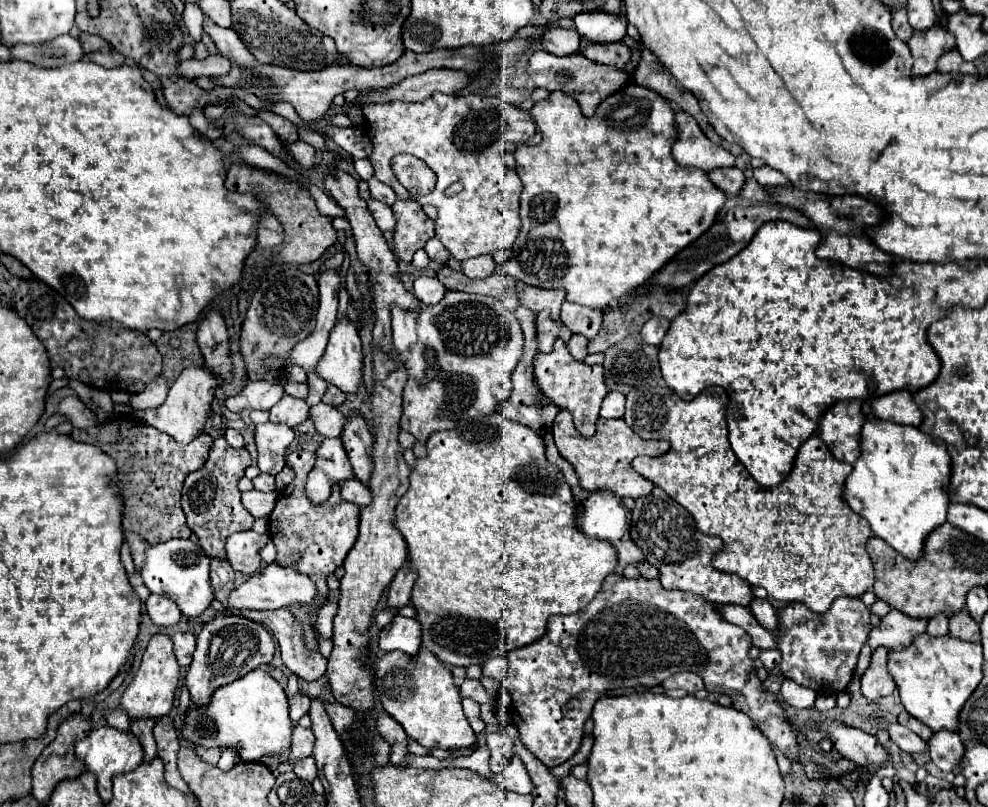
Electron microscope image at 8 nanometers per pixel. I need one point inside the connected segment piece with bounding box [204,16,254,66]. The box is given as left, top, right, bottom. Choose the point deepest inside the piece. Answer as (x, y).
(230, 46)

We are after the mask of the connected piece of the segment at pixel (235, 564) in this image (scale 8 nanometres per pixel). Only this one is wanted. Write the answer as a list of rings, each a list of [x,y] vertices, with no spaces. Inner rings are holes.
[[[254,530],[236,532],[226,542],[228,562],[236,572],[252,576],[260,570],[260,550],[270,542],[268,534],[258,534]]]

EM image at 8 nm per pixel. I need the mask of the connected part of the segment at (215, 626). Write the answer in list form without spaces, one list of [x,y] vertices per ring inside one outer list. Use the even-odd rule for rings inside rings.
[[[218,614],[212,622],[204,624],[204,630],[198,634],[194,660],[186,674],[186,688],[190,692],[192,702],[196,706],[202,706],[204,702],[208,702],[208,698],[212,698],[212,690],[218,690],[220,686],[242,678],[258,666],[270,664],[274,650],[274,638],[262,624],[242,616]]]

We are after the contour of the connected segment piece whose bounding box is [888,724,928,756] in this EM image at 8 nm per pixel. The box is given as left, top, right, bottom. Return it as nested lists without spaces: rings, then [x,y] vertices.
[[[892,724],[890,726],[890,740],[902,750],[902,752],[908,752],[908,754],[922,754],[922,752],[928,752],[928,742],[924,742],[920,736],[912,734],[908,728],[900,726],[900,724]]]

